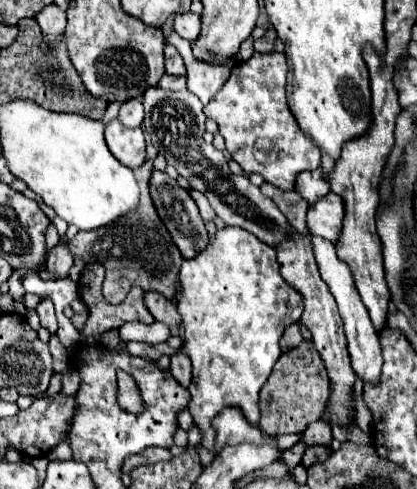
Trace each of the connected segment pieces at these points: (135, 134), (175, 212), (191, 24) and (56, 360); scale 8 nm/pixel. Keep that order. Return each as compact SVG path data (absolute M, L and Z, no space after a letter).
M111 119L105 125L105 139L109 151L129 169L137 169L145 161L145 137L143 131L121 125L119 119Z
M153 171L153 175L151 175L151 197L153 197L153 203L159 211L159 217L167 225L167 229L173 237L173 243L179 247L183 259L193 259L197 253L201 253L209 243L209 235L207 235L205 223L199 215L199 209L197 209L195 201L191 199L189 191L181 189L177 185L177 181L171 179L167 173Z
M191 11L181 13L181 15L175 17L173 29L175 29L181 37L185 37L185 39L189 39L189 41L195 41L197 35L199 35L199 31L201 31L201 17L195 15L195 13L191 13Z
M51 335L49 339L49 351L53 355L53 369L55 373L61 373L67 369L67 349L61 345L57 335Z

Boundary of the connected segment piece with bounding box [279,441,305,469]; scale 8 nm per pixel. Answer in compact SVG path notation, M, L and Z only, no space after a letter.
M299 441L297 445L293 445L291 449L285 449L283 453L281 453L281 461L289 467L289 469L293 469L299 461L301 461L301 455L303 455L303 451L305 451L305 445L303 445L303 441Z

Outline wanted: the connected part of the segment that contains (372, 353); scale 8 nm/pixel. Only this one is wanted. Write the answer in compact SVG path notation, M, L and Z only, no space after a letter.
M311 237L311 239L313 239L313 251L317 255L317 265L319 265L321 277L329 285L329 291L335 297L339 313L341 313L341 319L345 323L345 337L347 337L347 343L349 343L349 355L351 355L353 371L355 371L355 375L359 375L363 379L365 385L373 385L373 383L377 385L379 383L379 375L381 375L381 365L383 365L379 335L377 335L371 319L367 317L365 305L361 303L361 299L357 295L351 271L349 271L349 267L343 261L339 261L333 243L329 243L327 239L319 239L319 237Z

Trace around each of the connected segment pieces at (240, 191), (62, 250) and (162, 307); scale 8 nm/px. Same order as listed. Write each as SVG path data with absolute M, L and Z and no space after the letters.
M155 85L145 91L143 105L145 105L143 127L149 133L153 147L165 157L169 165L177 169L181 177L189 181L191 189L201 191L209 199L217 217L221 217L225 225L241 227L271 247L285 239L285 235L295 233L293 227L289 227L285 215L279 211L279 207L269 197L261 195L259 187L251 185L247 175L231 173L223 153L203 141L207 117L203 115L203 103L199 101L199 97L195 97L187 89L171 91Z
M61 239L49 253L47 257L47 271L49 273L55 273L59 277L67 277L69 275L69 269L73 265L73 255L67 247L67 241Z
M147 291L147 293L145 293L145 305L149 307L151 315L153 315L157 321L167 323L169 327L179 327L179 325L181 325L181 315L179 315L177 307L175 307L169 299L165 299L161 293Z

